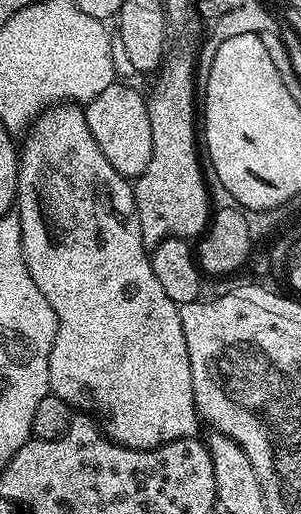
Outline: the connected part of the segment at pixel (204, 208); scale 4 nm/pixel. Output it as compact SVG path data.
M171 50L164 56L159 70L156 72L157 84L153 87L153 92L148 92L147 102L149 104L149 116L151 117L151 161L147 164L147 169L143 169L143 173L138 175L132 184L133 200L137 206L137 216L139 217L139 229L141 237L145 244L156 245L164 241L164 239L187 239L196 240L208 228L211 218L211 198L209 188L206 186L205 173L202 170L202 157L199 154L199 120L198 120L198 104L195 102L195 59L189 56L185 51Z

